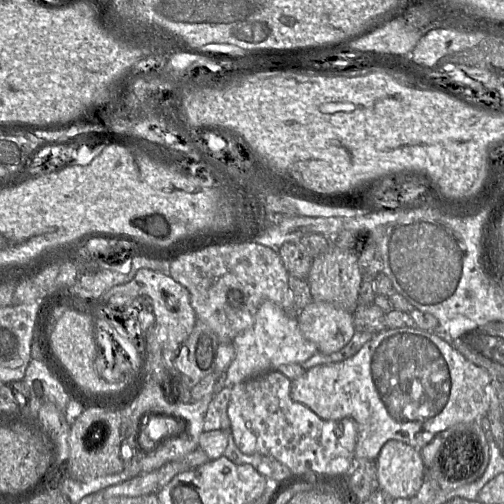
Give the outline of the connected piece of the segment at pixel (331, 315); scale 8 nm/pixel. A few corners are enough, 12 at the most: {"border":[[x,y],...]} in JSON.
{"border":[[316,300],[299,310],[303,336],[323,354],[355,333],[351,311]]}

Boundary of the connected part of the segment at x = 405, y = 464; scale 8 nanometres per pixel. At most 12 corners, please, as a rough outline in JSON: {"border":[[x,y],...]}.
{"border":[[387,441],[375,460],[379,489],[411,498],[425,481],[419,450]]}

